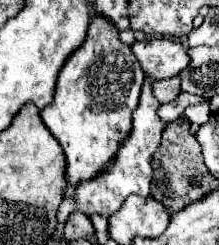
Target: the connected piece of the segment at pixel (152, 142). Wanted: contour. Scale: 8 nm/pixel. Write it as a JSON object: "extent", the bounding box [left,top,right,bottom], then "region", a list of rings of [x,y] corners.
{"extent":[59,76,169,222],"region":[[[145,76],[139,106],[133,112],[133,126],[131,126],[129,136],[121,142],[115,158],[105,166],[105,170],[99,176],[79,184],[75,188],[75,198],[65,198],[63,200],[63,204],[59,206],[59,222],[65,222],[73,212],[83,212],[87,216],[99,214],[99,216],[109,218],[113,212],[117,212],[123,206],[127,196],[131,196],[131,194],[151,196],[151,180],[153,180],[151,162],[153,162],[155,150],[161,144],[161,134],[169,124],[169,122],[161,120],[161,116],[157,112],[161,102],[155,100],[155,96],[153,96],[153,84],[155,82],[157,82],[157,78]]]}

